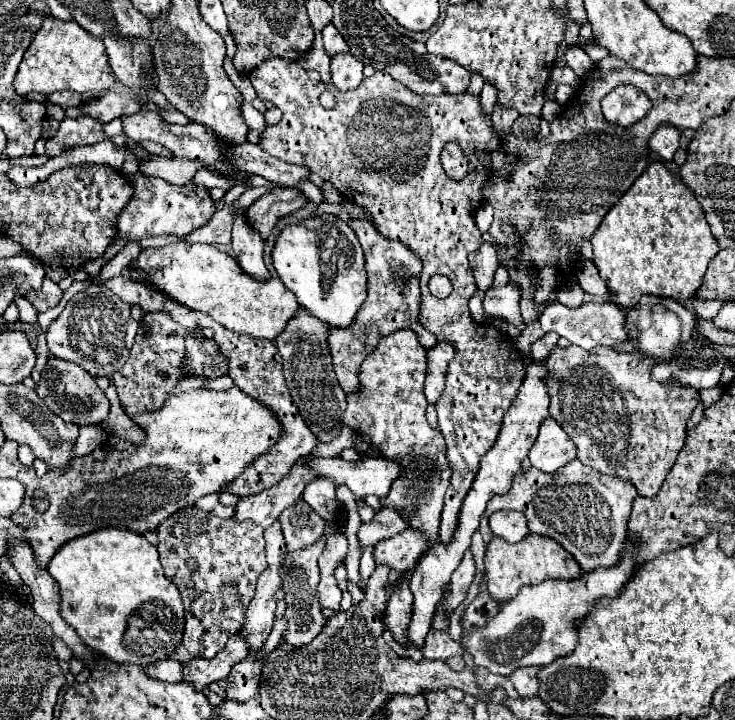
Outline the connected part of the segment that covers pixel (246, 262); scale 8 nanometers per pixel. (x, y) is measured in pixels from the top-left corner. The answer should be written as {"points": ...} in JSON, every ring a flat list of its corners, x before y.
{"points":[[244,212,234,218,234,230,232,230,232,250,236,254,236,260,244,272,256,280,268,280,270,272,264,264,264,242,256,232,248,230,248,224,244,224]]}

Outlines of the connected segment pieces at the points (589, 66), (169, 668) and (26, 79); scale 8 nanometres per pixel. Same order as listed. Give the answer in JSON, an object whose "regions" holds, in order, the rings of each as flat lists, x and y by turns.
{"regions":[[[580,46,570,48,566,52,566,62,576,72,576,76,584,76,584,74,588,74,588,72,594,70,594,62,588,58,588,54]],[[160,660,156,664,148,664,144,670,150,678,162,680,162,682,176,684,182,680,182,664,174,662,174,660]],[[56,18,44,20,40,32,34,36,30,48,26,50,22,64,14,78,14,88,18,96,26,96,30,92,52,94,60,90,72,90,84,98,102,96,110,88,114,88,114,72,108,64,108,56,100,38,92,36,76,22,62,22]]]}

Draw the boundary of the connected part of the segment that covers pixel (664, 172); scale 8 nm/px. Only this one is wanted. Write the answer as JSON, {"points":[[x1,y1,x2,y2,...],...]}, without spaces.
{"points":[[652,162,642,172,640,180,636,180,636,184,632,184,632,188,608,212,608,216,602,220,602,224,592,236,592,246,594,264,600,270,600,276,606,282,608,290,612,292,614,304,622,308,634,308,642,294,672,298,676,302,692,298,702,284,708,264,718,254,716,238,710,232,700,202,662,162]]}

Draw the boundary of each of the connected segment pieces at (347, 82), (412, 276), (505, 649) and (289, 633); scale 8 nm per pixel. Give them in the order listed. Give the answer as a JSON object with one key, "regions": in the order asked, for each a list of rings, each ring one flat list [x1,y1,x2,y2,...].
{"regions":[[[336,54,332,58,332,84,338,90,352,90,362,82,362,64,360,60,352,58,352,54]],[[354,218,348,222,348,226,354,230,364,250,366,274,368,274,368,298,362,304,360,312,356,314,352,328,330,328,328,342,334,358,334,370,342,390,346,394,356,394,360,392,360,380,358,380,360,364,378,346,380,338,388,336,390,332,410,328,418,334,420,346,426,350,434,348,438,340,426,328,420,328,420,322,418,322,418,312,420,312,418,282,420,282,420,270,422,270,420,258,406,244,400,244,382,236,368,218]],[[628,542,624,546,624,558,620,560,620,564,616,568,600,568,596,572,590,572,590,576,580,576,580,580,546,580,544,584,538,586,524,586,520,590,520,594,508,602,504,602,500,606,500,612,490,618,486,622,484,628,476,628,476,630,464,630,462,634,462,648,466,654,472,656,474,664,478,668,486,668,492,674,500,674,500,676,508,676,512,674,516,668,520,666,548,666,552,660,566,656,568,652,572,652,572,648,576,646,576,620,582,620,592,604,600,598,612,598,620,594,622,584,626,584,628,576,632,574,632,570,638,564,632,560,632,548,628,548]],[[324,540,312,544,310,548,304,548,300,552,286,552,286,558,280,564,280,578,282,578,282,590,284,590,284,620,286,620,286,630,282,632,282,642,290,646,308,646,326,626,326,618,322,616,322,606,318,602,318,582,320,582,320,572,318,572,318,556,324,550]]]}

